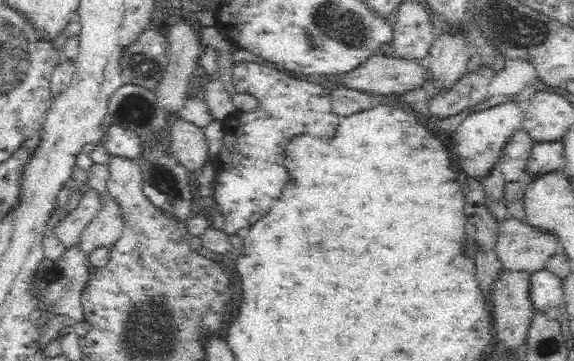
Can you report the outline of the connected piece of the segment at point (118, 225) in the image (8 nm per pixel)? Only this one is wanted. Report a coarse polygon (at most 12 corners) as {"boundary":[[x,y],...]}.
{"boundary":[[108,193],[78,244],[86,253],[122,236],[124,207]]}

